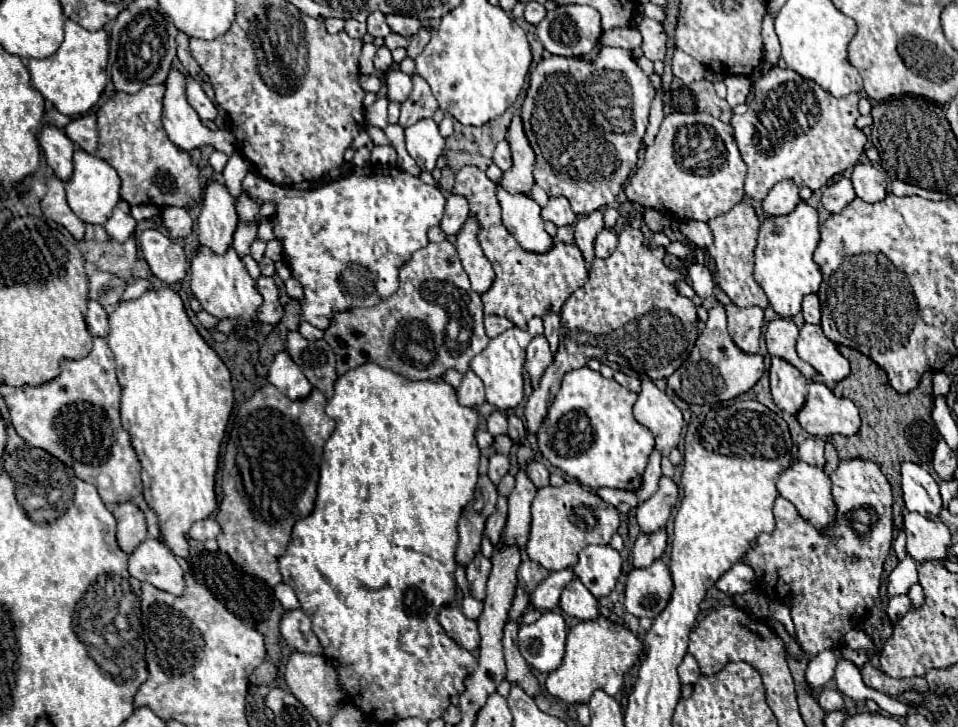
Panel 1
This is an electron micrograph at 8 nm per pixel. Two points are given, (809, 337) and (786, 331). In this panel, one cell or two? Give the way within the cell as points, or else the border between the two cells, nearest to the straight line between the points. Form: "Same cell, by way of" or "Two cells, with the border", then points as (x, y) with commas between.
Two cells, with the border (800, 330), (799, 338), (796, 342), (796, 350), (799, 357), (815, 369), (816, 377), (814, 382)

